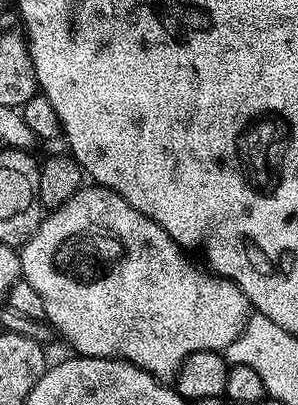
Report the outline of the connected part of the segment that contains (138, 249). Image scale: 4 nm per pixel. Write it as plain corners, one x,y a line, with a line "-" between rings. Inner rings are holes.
81,187
78,193
74,193
74,197
70,197
70,201
66,201
66,205
43,216
40,227
19,248
19,253
23,282
34,285
34,290
40,294
46,305
47,322
73,352
99,359
124,359
161,381
171,380
190,353
223,353
230,341
234,341
234,337
242,333
250,314
248,298
244,296
242,289
238,289
238,285
215,273
206,275
198,271
184,257
185,252
180,244
172,240
170,233
166,233
162,225
138,213
138,209
130,205
130,201
126,201
109,187
-
80,227
87,227
90,232
95,229
97,232
115,236
123,247
119,260
107,268
109,271
101,279
88,277
88,287
80,287
80,283
64,279
64,275
60,275
60,271
52,267
52,251
56,251
56,243
60,243
64,235
72,241
72,231
80,231

